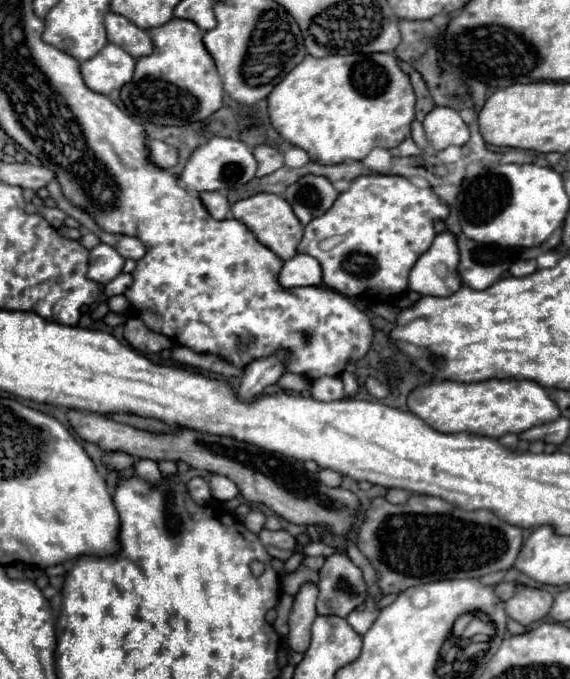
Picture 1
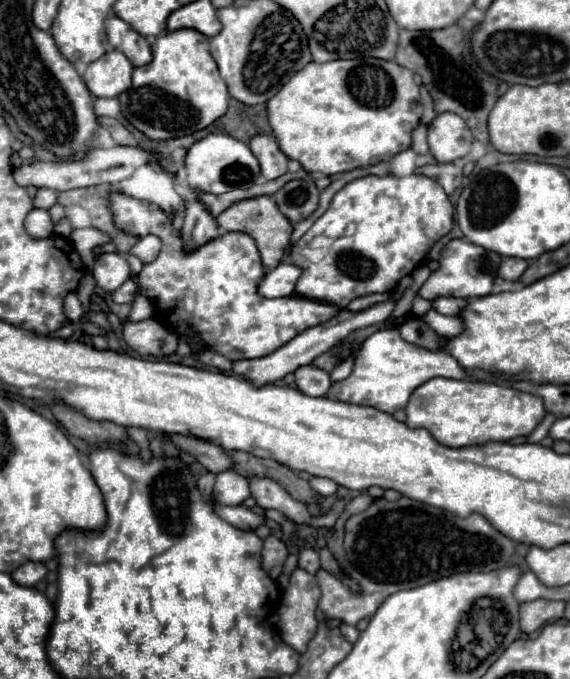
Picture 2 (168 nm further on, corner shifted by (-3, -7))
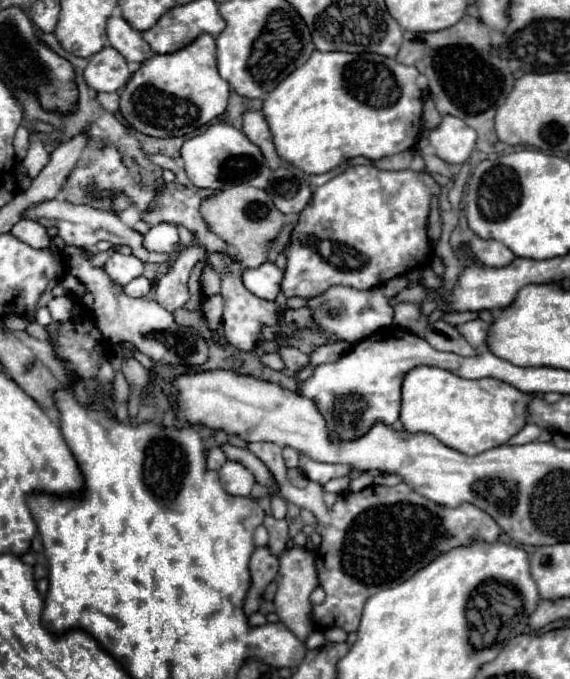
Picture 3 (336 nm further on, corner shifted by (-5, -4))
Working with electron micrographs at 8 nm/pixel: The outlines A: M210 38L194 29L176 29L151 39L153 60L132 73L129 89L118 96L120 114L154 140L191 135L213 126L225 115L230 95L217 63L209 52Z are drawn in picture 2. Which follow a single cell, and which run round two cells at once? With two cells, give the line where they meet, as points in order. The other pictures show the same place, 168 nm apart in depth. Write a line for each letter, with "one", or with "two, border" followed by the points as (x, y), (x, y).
A: one

